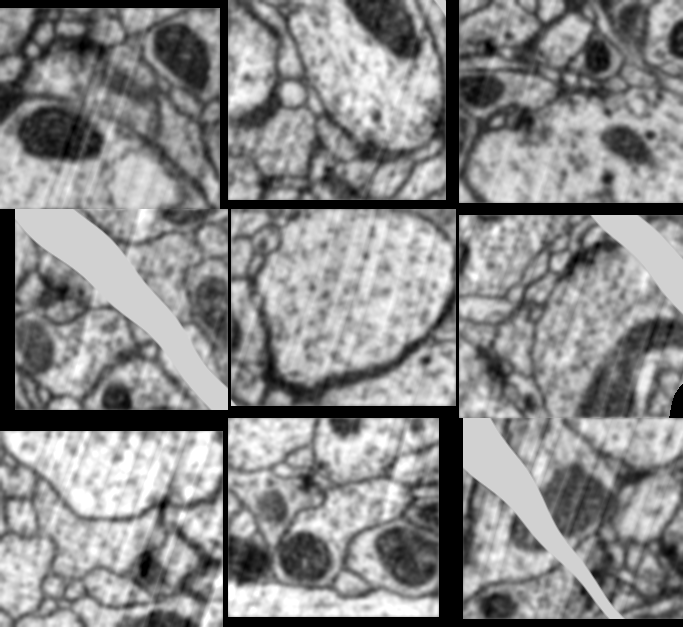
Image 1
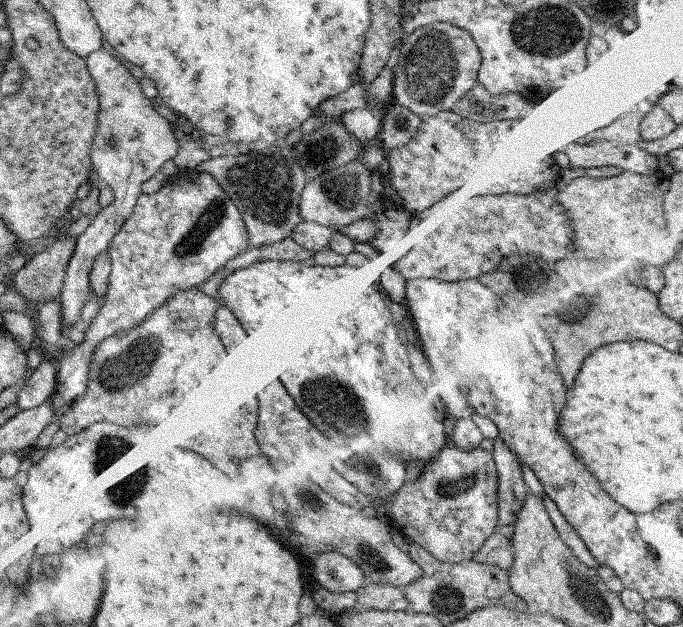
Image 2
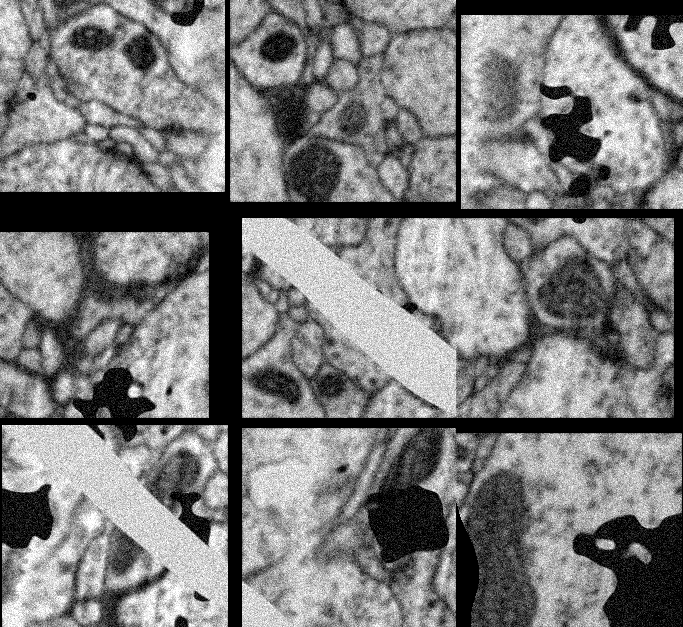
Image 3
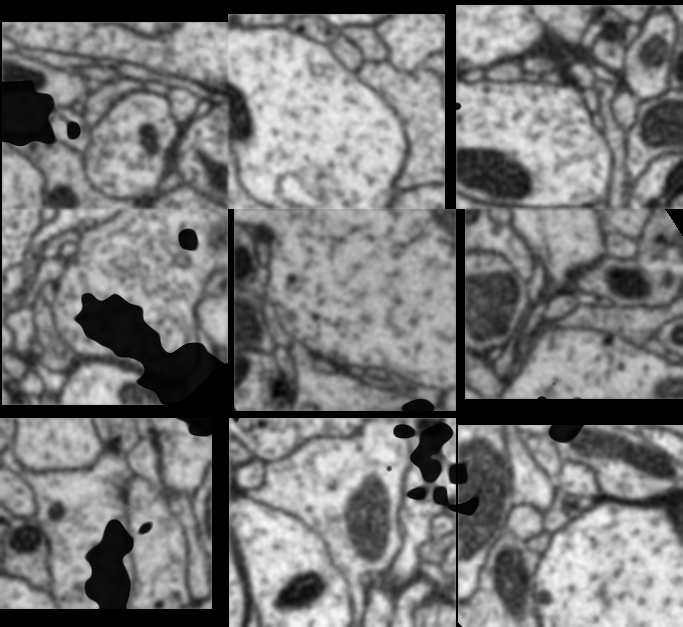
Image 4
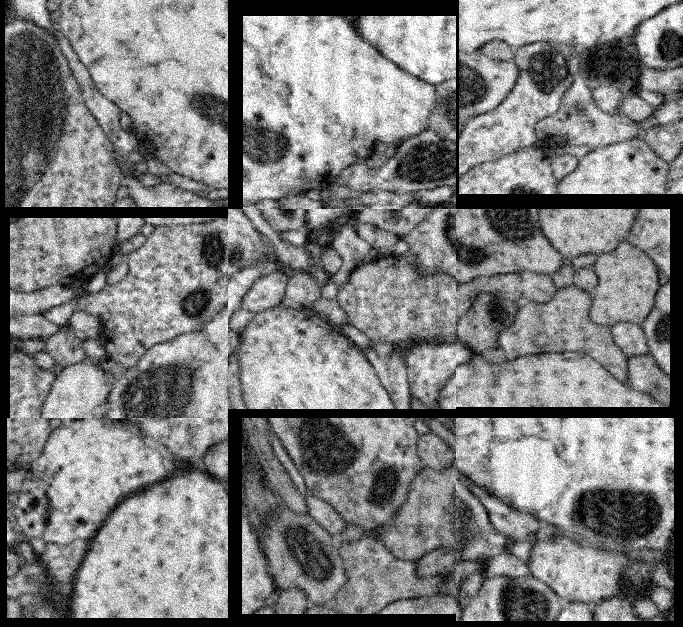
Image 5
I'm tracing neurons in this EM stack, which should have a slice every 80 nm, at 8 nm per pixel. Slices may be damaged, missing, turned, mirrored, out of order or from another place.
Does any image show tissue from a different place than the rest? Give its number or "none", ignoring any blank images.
none

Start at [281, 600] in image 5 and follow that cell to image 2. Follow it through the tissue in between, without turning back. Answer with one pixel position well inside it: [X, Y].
[336, 573]

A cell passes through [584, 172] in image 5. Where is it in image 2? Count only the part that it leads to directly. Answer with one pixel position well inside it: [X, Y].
[611, 215]

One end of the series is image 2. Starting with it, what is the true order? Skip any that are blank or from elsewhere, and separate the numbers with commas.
2, 4, 3, 1, 5

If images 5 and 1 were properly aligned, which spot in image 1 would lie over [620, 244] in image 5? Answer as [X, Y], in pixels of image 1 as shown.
[15, 619]

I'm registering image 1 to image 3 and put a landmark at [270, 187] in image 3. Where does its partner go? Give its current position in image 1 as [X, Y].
[304, 604]

